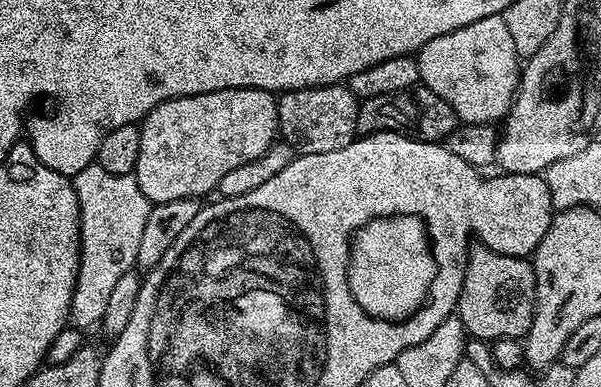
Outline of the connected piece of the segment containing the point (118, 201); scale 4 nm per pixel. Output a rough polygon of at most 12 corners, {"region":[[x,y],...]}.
{"region":[[132,174],[72,178],[80,267],[71,325],[103,323],[153,203]]}

